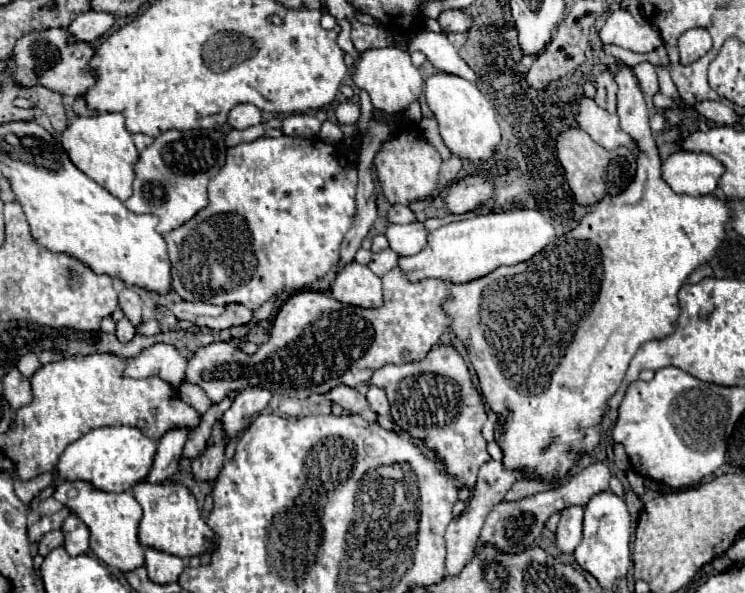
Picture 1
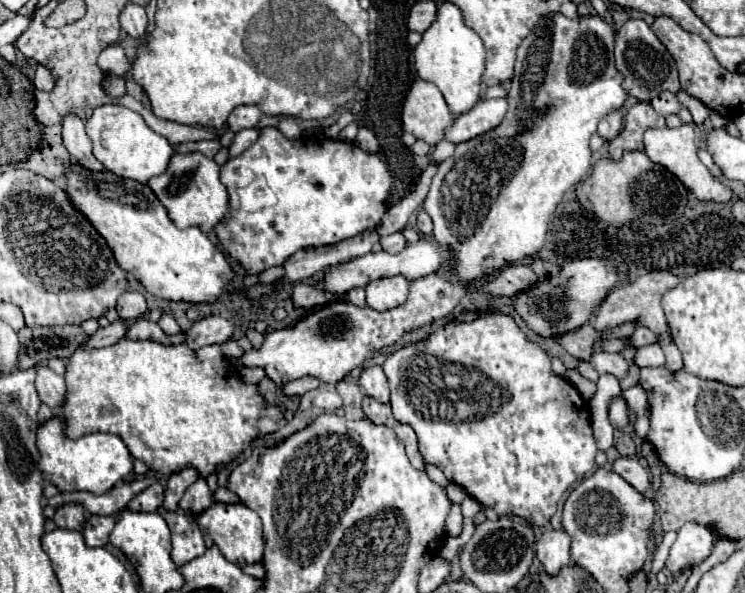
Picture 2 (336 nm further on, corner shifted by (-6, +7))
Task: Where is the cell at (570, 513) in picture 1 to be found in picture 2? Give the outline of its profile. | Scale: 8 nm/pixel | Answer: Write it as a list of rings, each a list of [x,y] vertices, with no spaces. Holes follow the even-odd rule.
[[[546,529],[536,543],[536,557],[544,565],[548,575],[558,575],[558,571],[570,565],[570,537],[560,529]]]

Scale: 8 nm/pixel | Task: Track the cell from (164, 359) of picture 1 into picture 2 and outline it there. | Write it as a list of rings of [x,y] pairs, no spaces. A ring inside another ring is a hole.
[[[210,315],[206,319],[196,321],[188,331],[186,331],[186,345],[190,345],[190,349],[200,349],[206,345],[214,345],[214,343],[224,343],[228,339],[232,339],[236,325],[230,319],[218,317],[218,315]]]

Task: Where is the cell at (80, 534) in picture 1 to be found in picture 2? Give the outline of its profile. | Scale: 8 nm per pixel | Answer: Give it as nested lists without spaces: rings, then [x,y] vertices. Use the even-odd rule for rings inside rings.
[[[92,515],[86,521],[84,527],[84,539],[88,547],[104,547],[108,543],[108,535],[112,533],[116,525],[114,517],[100,517],[100,515]]]

